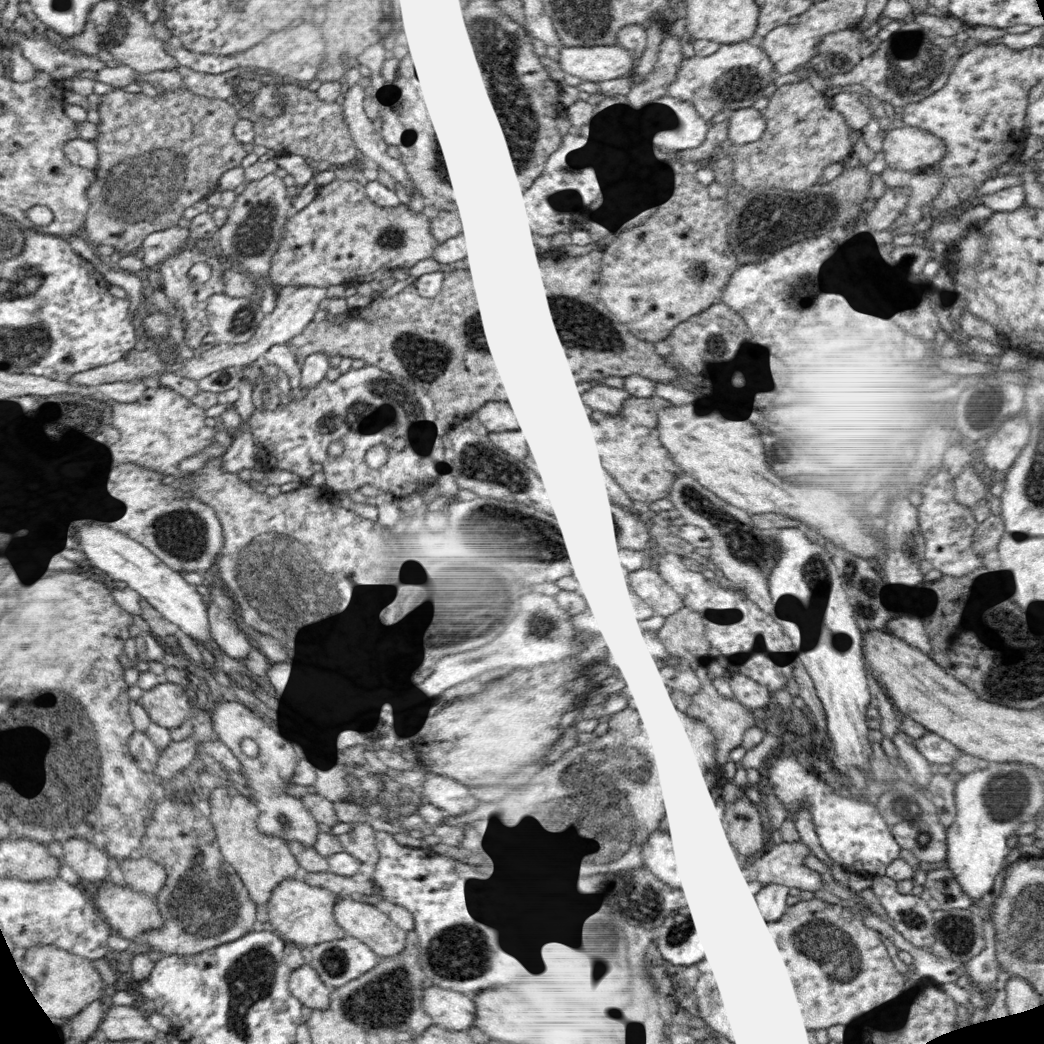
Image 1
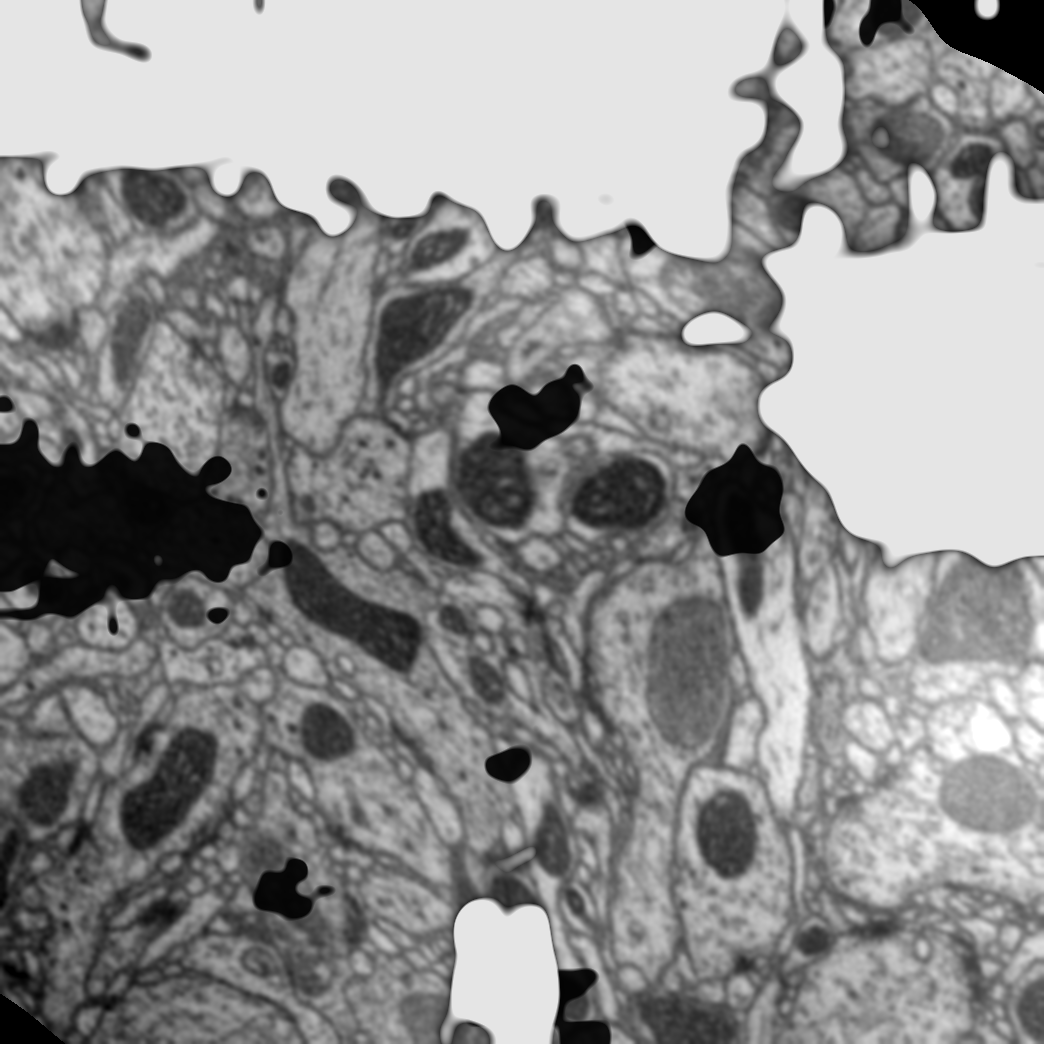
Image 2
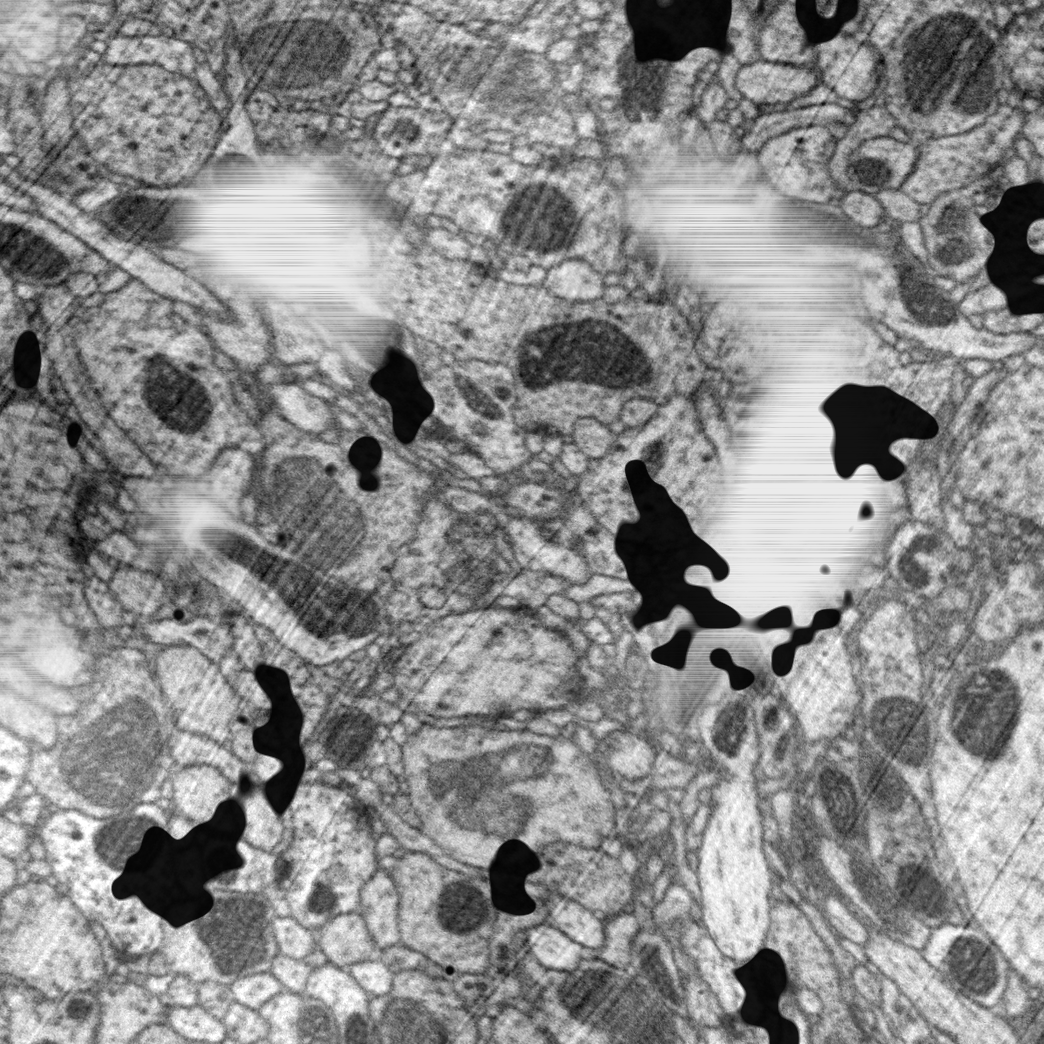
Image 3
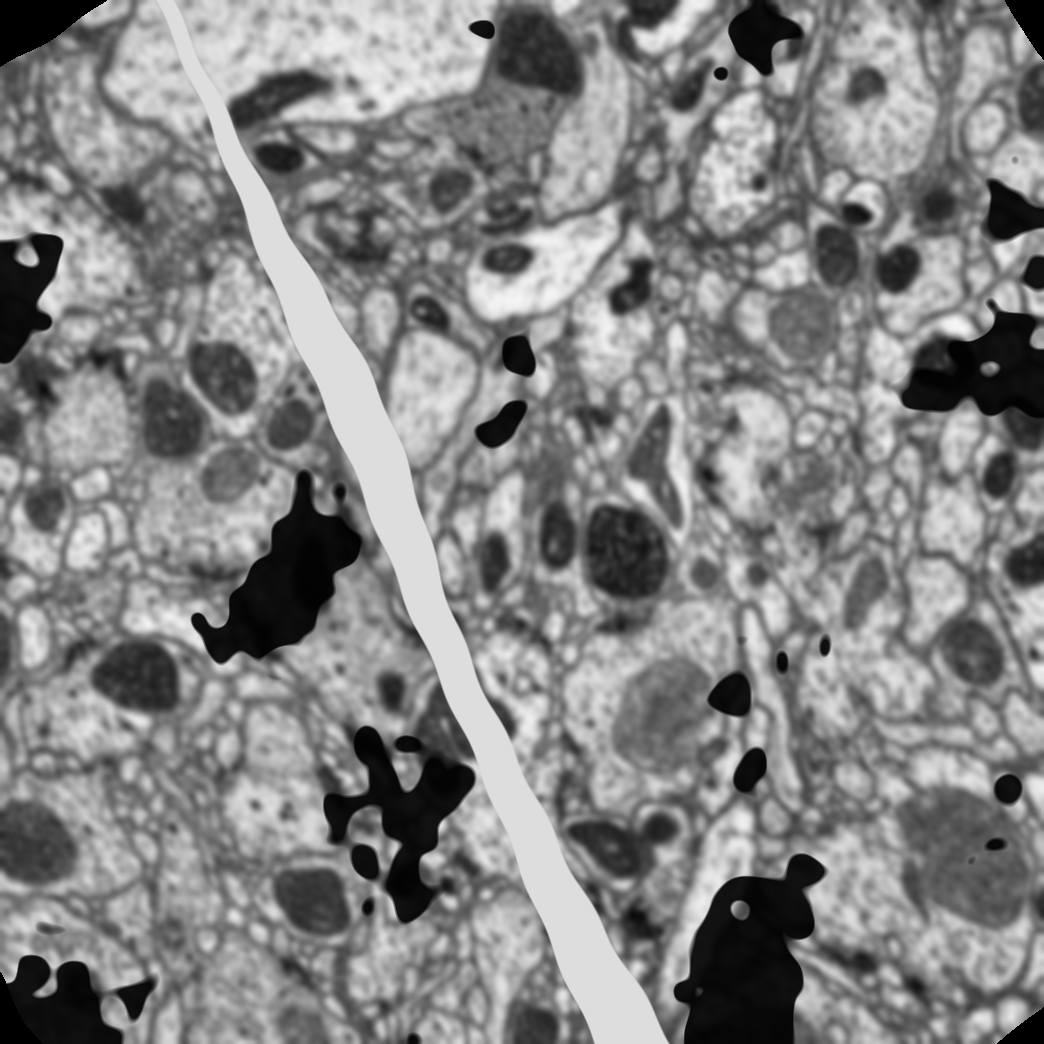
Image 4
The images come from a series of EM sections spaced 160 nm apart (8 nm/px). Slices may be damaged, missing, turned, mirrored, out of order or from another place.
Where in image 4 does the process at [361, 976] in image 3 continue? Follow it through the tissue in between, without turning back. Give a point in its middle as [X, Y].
[1010, 245]

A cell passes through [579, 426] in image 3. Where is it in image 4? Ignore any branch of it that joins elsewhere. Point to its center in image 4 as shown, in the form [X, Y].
[449, 565]

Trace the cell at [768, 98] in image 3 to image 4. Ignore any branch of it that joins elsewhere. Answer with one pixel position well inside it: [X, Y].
[35, 634]

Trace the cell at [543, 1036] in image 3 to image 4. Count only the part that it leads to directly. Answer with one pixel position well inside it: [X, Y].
[986, 124]

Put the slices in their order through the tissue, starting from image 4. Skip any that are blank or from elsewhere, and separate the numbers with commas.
4, 1, 2, 3

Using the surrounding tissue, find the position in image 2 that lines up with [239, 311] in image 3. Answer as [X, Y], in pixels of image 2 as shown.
[635, 894]

